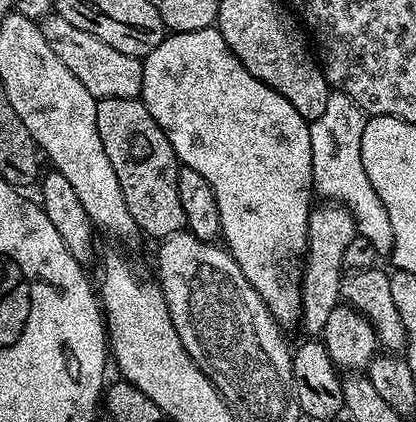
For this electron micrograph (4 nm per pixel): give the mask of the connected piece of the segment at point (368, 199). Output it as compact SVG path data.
M330 92L323 115L309 122L313 187L318 198L340 203L353 214L358 234L375 243L378 255L389 255L393 252L395 231L391 219L387 219L383 199L375 195L375 187L371 187L371 179L367 179L367 171L363 171L363 127L366 120L366 113L348 95Z

